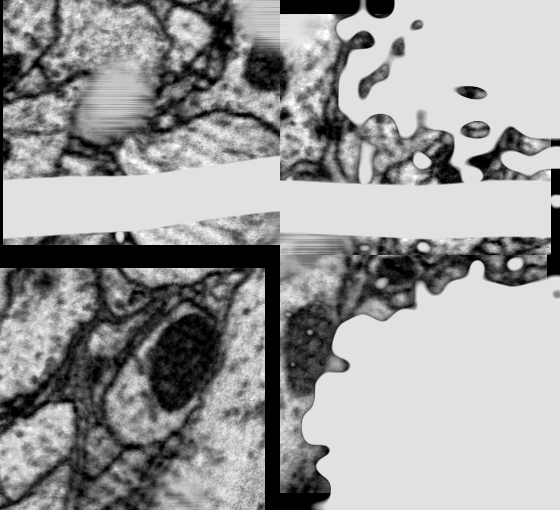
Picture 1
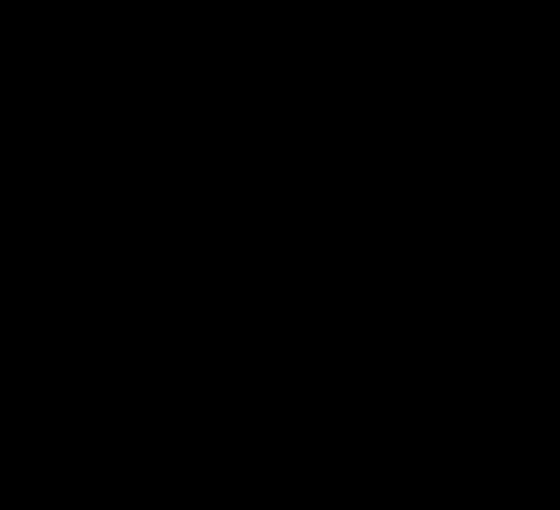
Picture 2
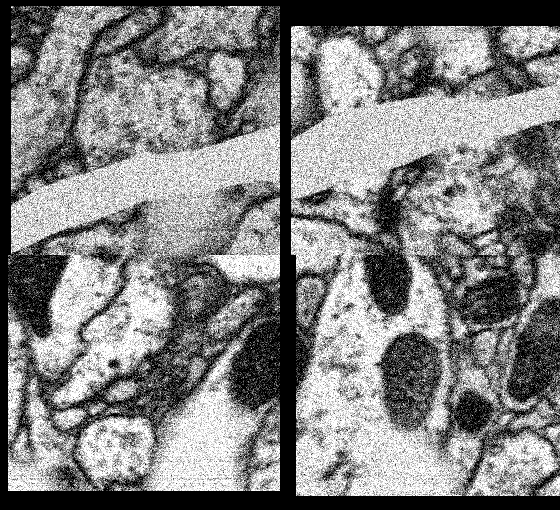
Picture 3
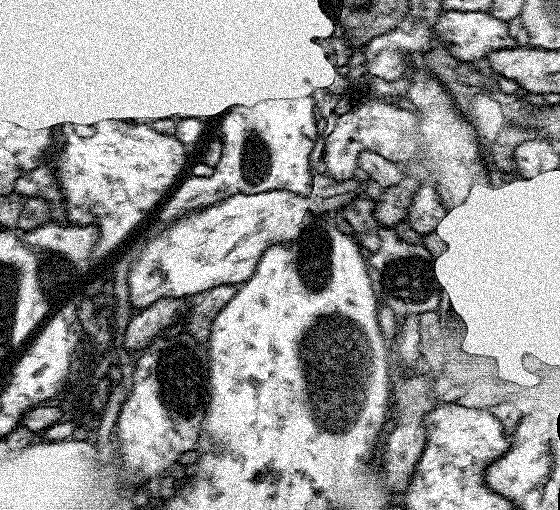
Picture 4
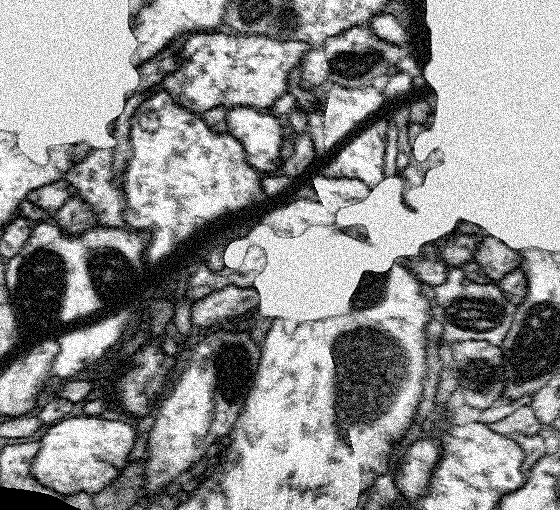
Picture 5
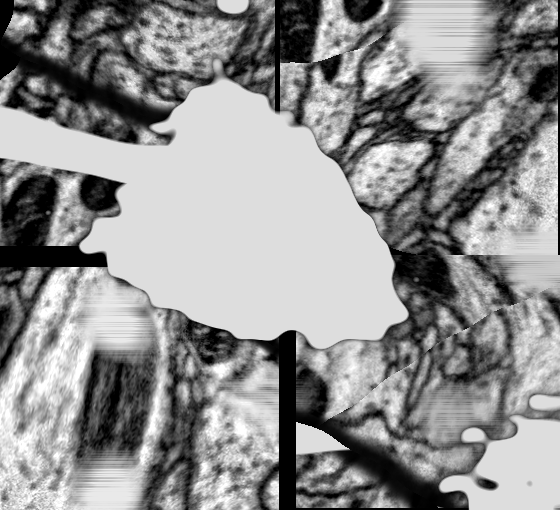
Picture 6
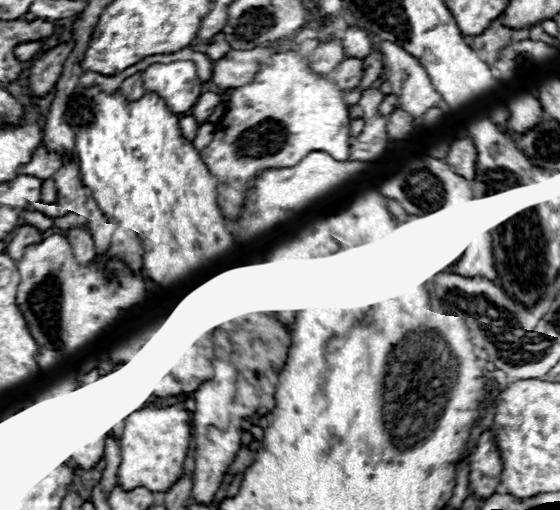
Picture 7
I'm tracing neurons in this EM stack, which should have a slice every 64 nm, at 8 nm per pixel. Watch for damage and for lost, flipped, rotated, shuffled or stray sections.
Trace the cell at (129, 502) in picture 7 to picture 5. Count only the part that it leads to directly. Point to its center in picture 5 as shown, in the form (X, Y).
(14, 462)

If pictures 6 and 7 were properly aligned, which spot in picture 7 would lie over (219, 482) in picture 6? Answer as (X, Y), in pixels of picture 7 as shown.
(528, 444)

